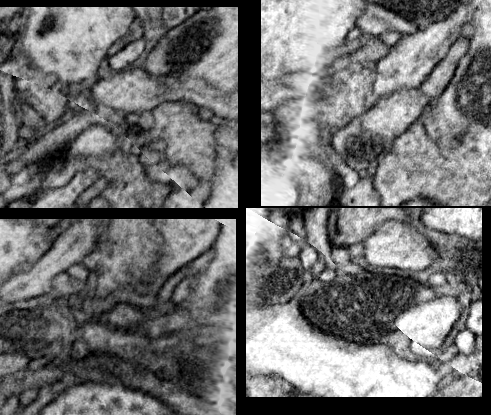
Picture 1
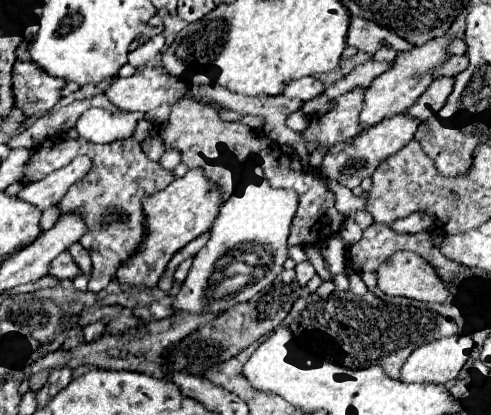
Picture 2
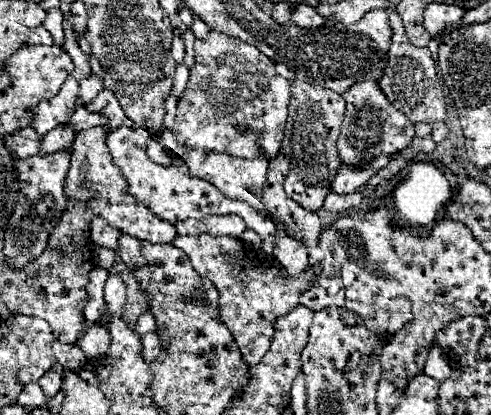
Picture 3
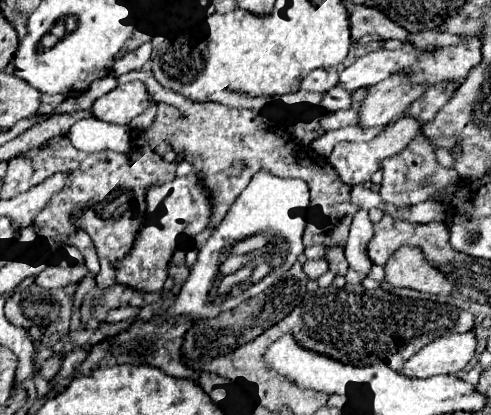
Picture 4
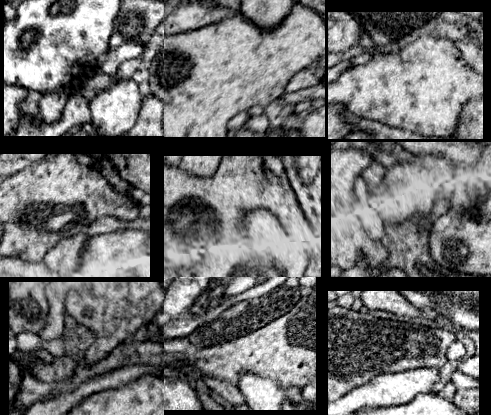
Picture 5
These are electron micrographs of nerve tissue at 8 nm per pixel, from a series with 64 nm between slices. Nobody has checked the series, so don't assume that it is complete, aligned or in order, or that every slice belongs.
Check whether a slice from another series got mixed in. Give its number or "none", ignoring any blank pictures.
3

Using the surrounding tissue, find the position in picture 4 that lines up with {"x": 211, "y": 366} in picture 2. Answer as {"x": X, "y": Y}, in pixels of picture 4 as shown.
{"x": 221, "y": 358}

